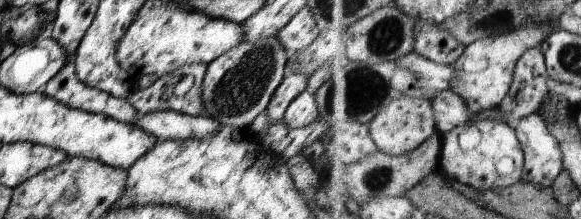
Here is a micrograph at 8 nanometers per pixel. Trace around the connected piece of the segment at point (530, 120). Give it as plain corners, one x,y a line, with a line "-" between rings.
541,112
520,119
514,126
525,150
525,172
521,181
551,189
564,168
560,143
549,131

